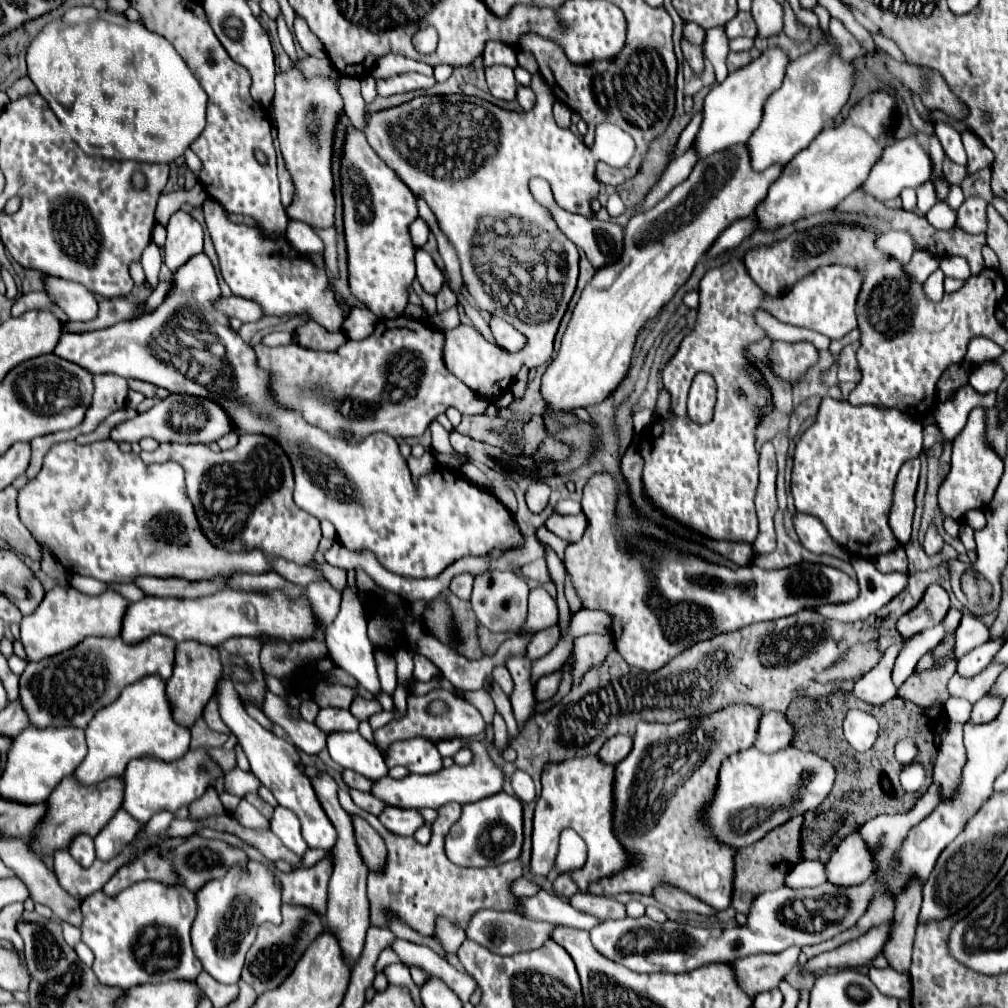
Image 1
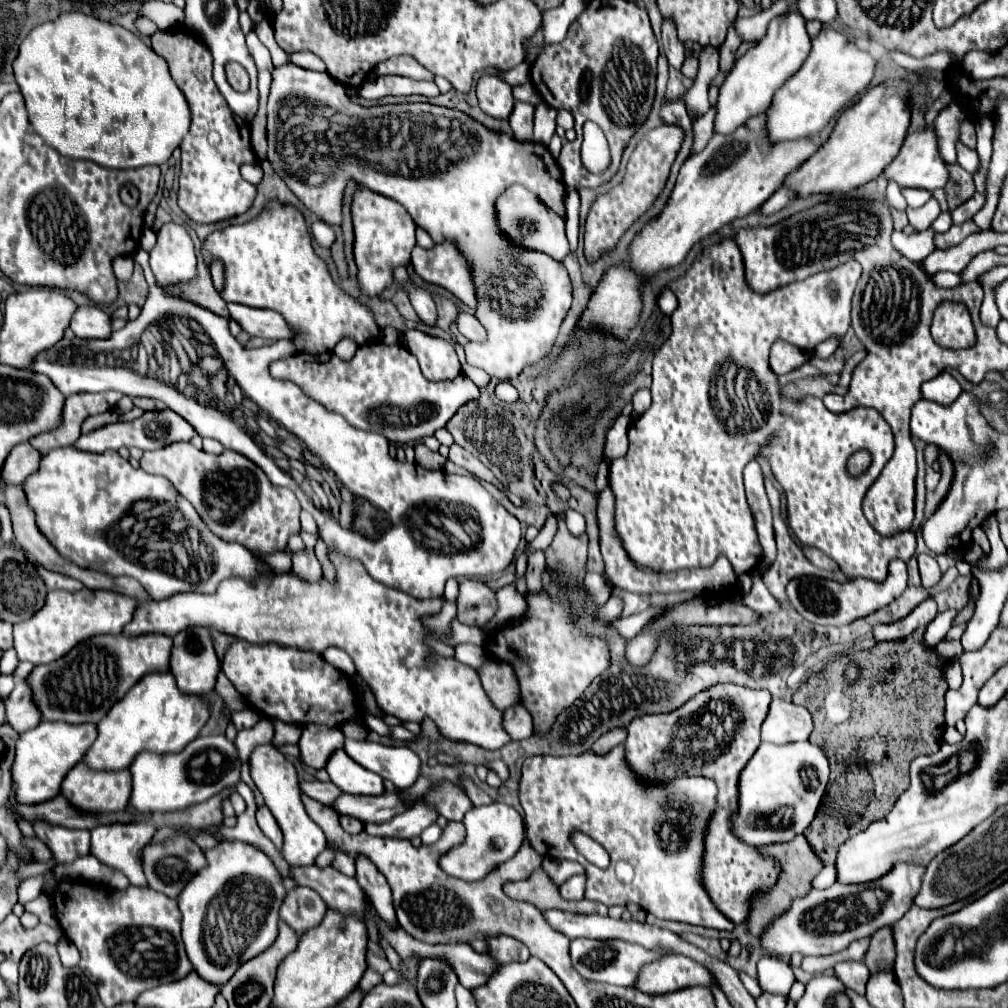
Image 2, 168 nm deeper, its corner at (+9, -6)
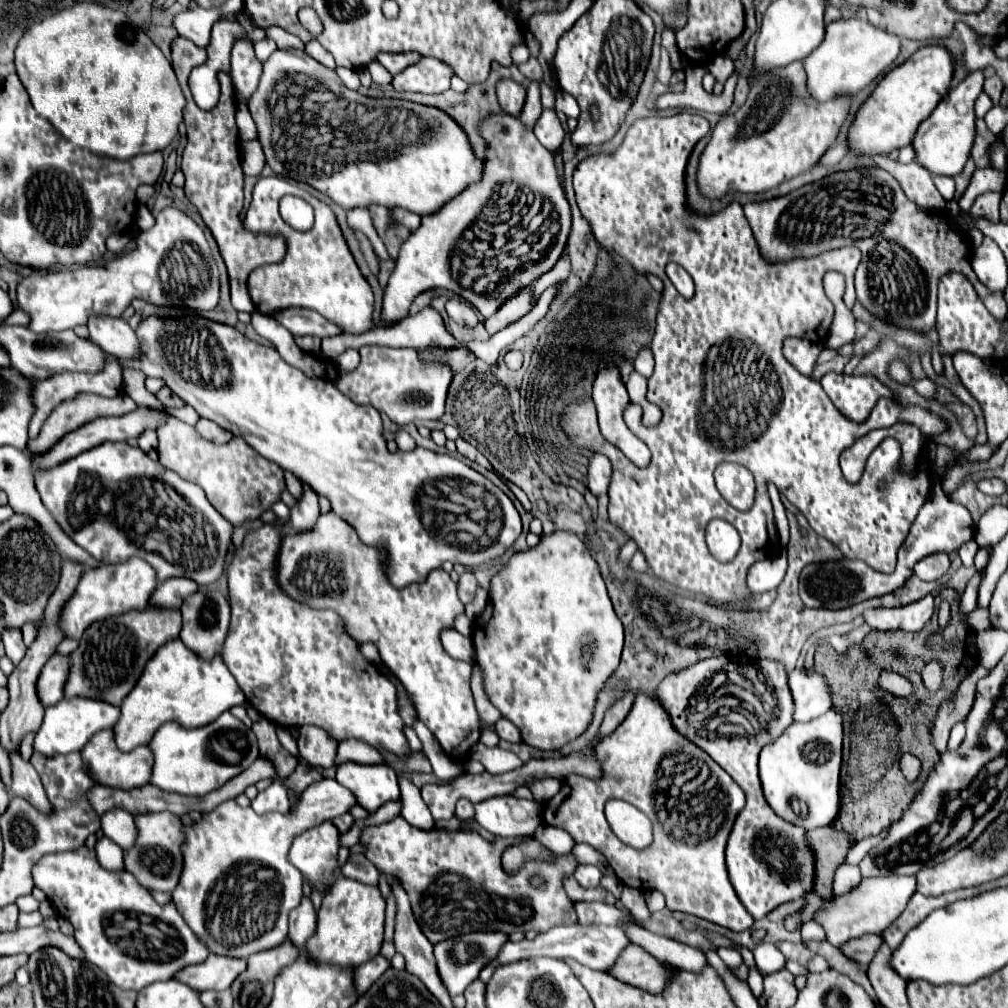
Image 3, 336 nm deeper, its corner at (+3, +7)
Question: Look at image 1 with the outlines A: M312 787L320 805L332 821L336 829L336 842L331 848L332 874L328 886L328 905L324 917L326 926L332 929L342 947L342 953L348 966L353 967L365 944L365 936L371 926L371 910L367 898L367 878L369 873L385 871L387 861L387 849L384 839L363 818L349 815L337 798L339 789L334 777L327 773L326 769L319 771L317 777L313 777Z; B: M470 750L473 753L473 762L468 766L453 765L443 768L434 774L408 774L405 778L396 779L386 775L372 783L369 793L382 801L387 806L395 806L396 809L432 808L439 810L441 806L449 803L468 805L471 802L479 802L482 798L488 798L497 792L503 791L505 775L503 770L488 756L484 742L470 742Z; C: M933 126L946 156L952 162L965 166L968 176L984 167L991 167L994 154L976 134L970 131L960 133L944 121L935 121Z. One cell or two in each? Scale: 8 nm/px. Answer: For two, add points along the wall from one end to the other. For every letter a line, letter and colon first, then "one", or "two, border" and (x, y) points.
A: two, border (352, 816), (353, 835), (358, 851), (370, 871)
B: one
C: two, border (961, 133), (960, 139), (967, 158), (966, 166)

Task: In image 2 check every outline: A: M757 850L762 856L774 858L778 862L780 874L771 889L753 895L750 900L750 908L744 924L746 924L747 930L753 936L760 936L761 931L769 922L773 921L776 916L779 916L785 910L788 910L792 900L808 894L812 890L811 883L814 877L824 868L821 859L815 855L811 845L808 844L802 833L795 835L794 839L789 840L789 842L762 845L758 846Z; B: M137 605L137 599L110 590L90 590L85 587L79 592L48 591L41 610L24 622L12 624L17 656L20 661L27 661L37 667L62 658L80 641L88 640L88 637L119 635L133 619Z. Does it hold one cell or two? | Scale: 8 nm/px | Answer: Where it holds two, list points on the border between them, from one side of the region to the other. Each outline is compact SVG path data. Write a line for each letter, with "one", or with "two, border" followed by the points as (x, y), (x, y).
A: one
B: one

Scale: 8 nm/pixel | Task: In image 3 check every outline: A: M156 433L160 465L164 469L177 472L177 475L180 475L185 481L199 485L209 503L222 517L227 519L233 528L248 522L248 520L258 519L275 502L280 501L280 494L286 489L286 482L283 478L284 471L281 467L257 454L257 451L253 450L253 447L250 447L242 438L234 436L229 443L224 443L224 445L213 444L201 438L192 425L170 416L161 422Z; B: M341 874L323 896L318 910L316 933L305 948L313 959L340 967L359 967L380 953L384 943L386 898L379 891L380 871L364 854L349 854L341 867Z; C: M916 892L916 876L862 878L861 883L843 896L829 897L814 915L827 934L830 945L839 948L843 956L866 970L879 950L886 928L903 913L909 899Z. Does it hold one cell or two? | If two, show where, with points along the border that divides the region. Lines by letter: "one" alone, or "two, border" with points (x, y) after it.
A: one
B: two, border (342, 876), (360, 881), (377, 886)
C: two, border (881, 935), (873, 933), (863, 934), (849, 939), (839, 947)

